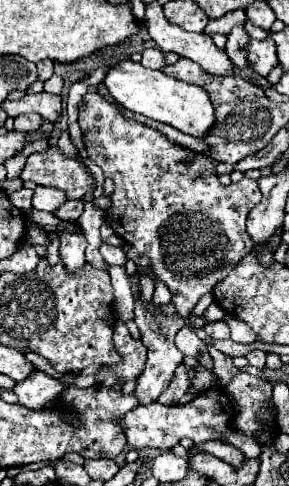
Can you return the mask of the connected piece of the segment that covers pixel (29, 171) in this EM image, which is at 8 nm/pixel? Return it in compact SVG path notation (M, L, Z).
M57 146L31 154L23 168L23 180L61 188L67 198L83 198L95 190L95 176L87 170L81 156L67 158Z

